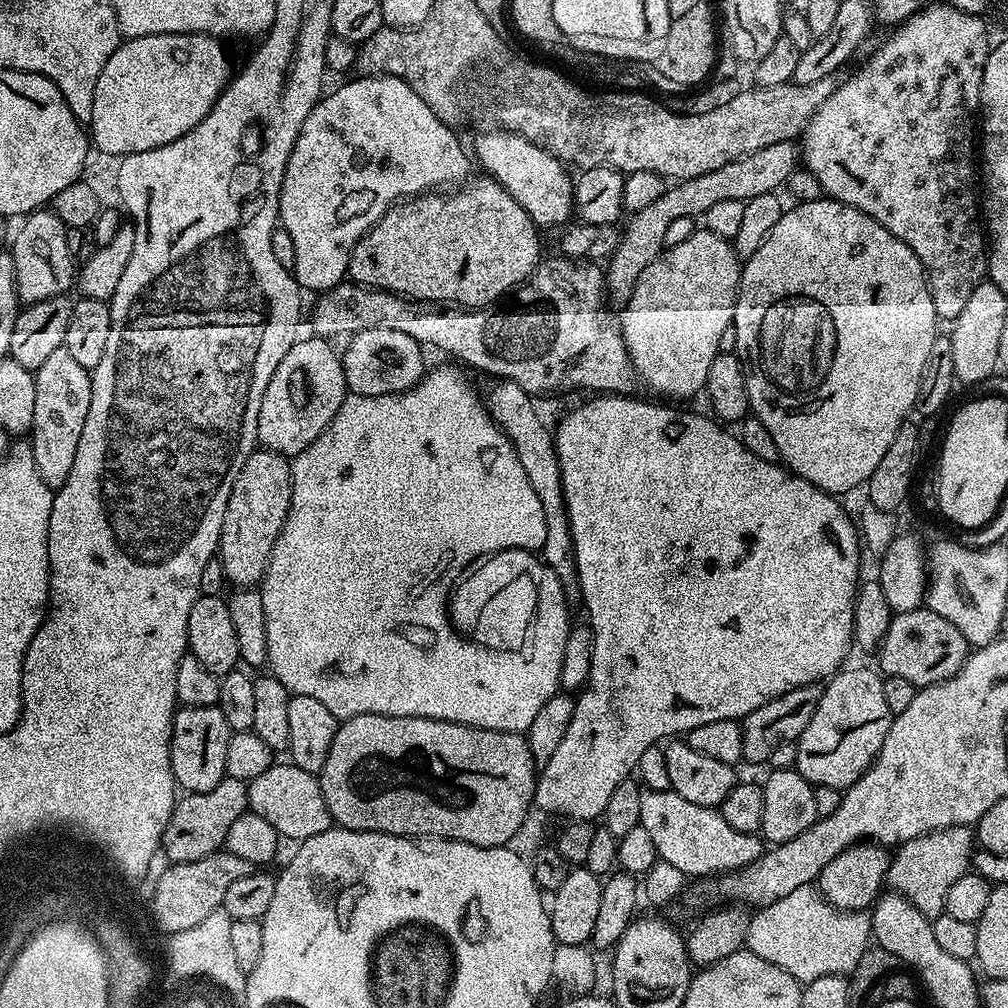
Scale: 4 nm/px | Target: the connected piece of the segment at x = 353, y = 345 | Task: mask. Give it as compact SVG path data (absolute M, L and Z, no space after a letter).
M362 330L352 333L345 344L344 377L349 393L356 398L383 398L386 394L405 392L426 374L425 349L410 334L402 334L402 330Z

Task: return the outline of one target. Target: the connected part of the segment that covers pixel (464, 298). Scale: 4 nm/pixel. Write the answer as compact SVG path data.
M487 174L473 175L463 186L457 187L453 196L444 196L448 194L421 194L413 196L401 203L393 204L392 208L384 215L369 232L364 235L354 246L350 266L348 267L347 279L354 284L362 284L366 288L381 288L383 292L396 292L399 296L406 296L409 300L431 300L435 303L445 306L459 306L462 308L482 308L485 304L492 304L499 300L501 296L507 296L509 292L520 287L533 272L536 271L536 265L541 263L540 256L540 238L536 223L514 202L506 189L499 182L492 179Z

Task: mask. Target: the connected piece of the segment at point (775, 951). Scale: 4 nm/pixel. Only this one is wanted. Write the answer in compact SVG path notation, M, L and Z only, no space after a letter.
M812 884L802 886L778 902L765 904L752 916L746 941L747 951L774 962L801 985L814 978L847 977L858 966L858 958L870 947L872 918L867 911L844 912L835 908Z

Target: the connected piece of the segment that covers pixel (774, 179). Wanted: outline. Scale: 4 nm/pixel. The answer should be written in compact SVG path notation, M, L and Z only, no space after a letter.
M793 141L774 142L774 146L762 146L762 150L754 154L726 162L726 166L718 166L718 170L710 170L710 174L698 174L698 178L681 180L665 187L662 198L657 198L652 205L627 217L628 225L623 225L618 246L606 261L604 286L607 299L616 306L628 303L634 286L638 286L642 270L646 270L646 266L650 266L650 262L654 262L654 258L658 258L664 251L666 229L675 220L703 217L710 206L727 202L729 198L745 201L758 198L758 194L776 192L795 174L796 164L798 168L801 160L801 149Z

